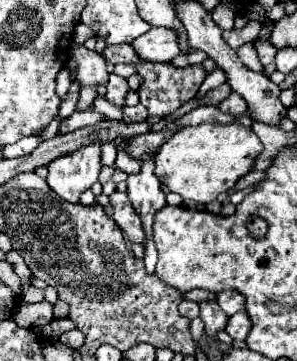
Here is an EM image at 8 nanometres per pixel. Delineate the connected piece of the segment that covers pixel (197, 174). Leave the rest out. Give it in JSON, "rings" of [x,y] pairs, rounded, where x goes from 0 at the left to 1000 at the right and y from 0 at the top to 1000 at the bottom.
{"rings":[[[673,343],[606,355],[525,427],[519,482],[572,532],[673,565],[768,532],[815,488],[828,488],[882,421],[882,393],[848,355],[815,343]]]}

